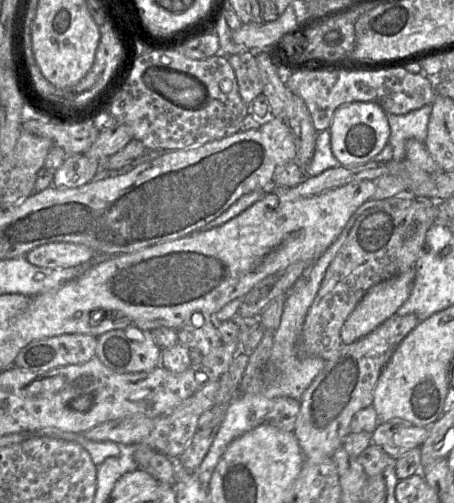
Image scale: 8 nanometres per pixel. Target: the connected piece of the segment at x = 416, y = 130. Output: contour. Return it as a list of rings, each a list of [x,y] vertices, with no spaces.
[[[432,104],[403,115],[387,114],[390,125],[389,144],[393,149],[393,160],[405,159],[405,144],[410,138],[425,142],[428,124],[432,114]]]

